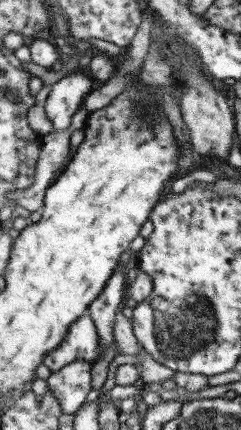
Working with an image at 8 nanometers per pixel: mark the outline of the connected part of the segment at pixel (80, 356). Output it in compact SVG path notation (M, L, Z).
M85 314L71 325L67 339L47 355L44 364L51 372L61 370L75 360L93 364L101 356L99 347L99 330L90 315Z

